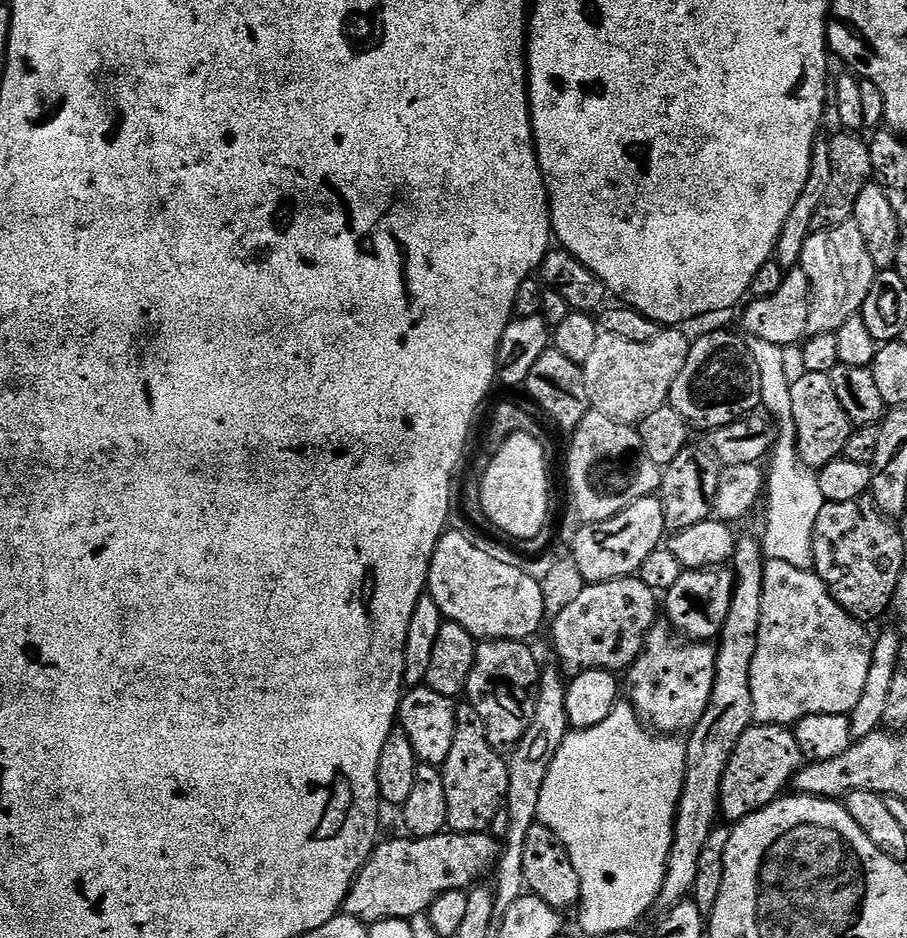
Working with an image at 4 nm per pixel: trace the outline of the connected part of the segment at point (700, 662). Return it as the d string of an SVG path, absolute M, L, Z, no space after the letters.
M657 622L648 632L644 651L627 669L626 700L649 729L660 734L687 734L706 714L714 690L716 648L671 634L667 623Z

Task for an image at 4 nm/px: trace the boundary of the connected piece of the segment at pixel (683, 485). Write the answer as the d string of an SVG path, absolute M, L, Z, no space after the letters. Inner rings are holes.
M696 442L689 443L687 448L674 458L663 469L660 477L659 497L662 502L662 518L664 531L671 534L686 530L689 526L698 526L698 522L713 519L714 501L722 465L720 457L711 447L699 448Z

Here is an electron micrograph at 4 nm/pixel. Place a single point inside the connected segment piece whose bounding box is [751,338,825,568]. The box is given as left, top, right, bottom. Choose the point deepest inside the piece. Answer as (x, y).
(794, 498)

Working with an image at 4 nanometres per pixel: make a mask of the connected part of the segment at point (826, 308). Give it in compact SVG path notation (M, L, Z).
M855 222L813 231L802 250L798 266L812 283L808 336L835 333L842 322L861 315L866 294L870 294L870 286L878 271L870 258L870 250L866 250L866 238L862 238L862 230L858 230Z

